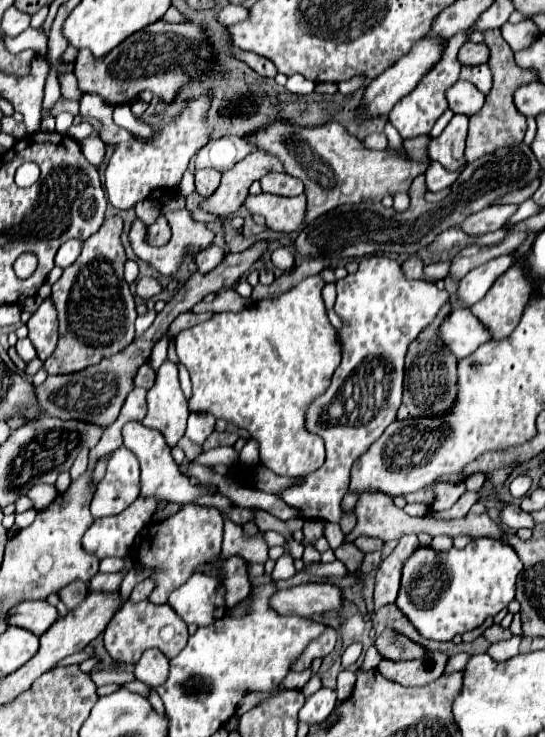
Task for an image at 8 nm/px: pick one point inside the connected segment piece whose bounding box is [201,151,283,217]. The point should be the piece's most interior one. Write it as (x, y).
(228, 197)

